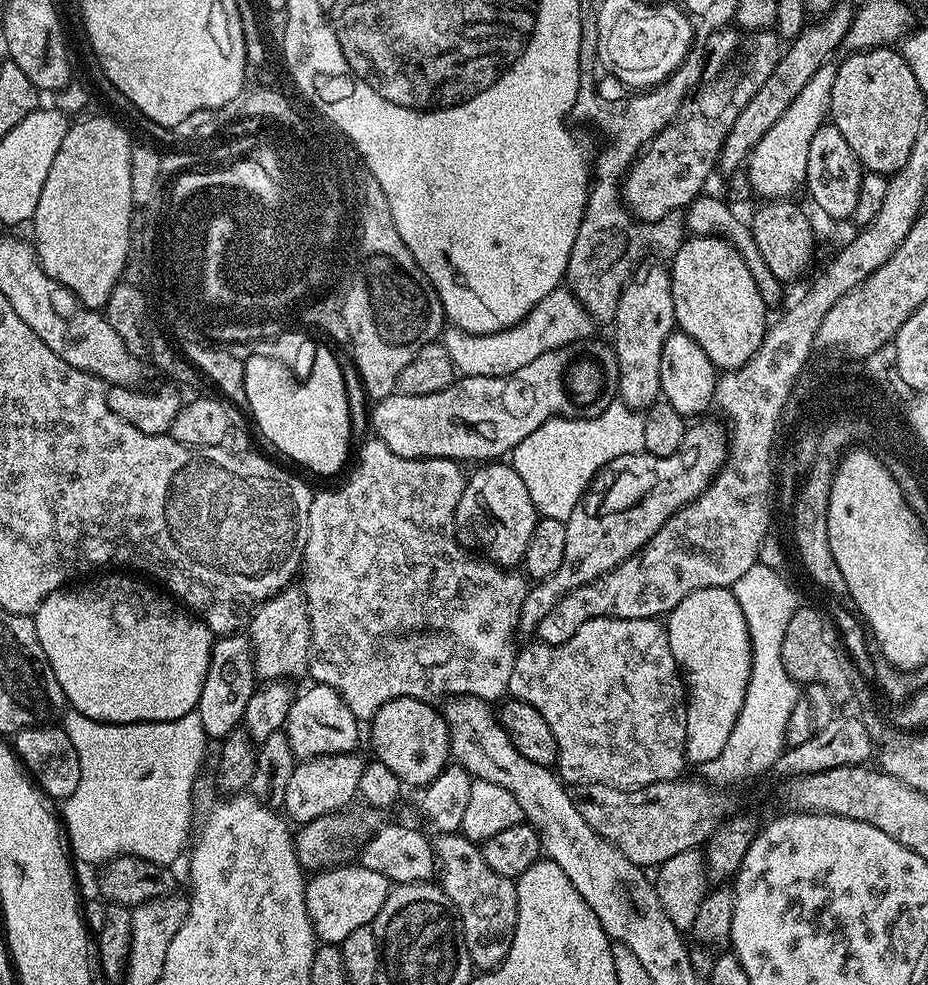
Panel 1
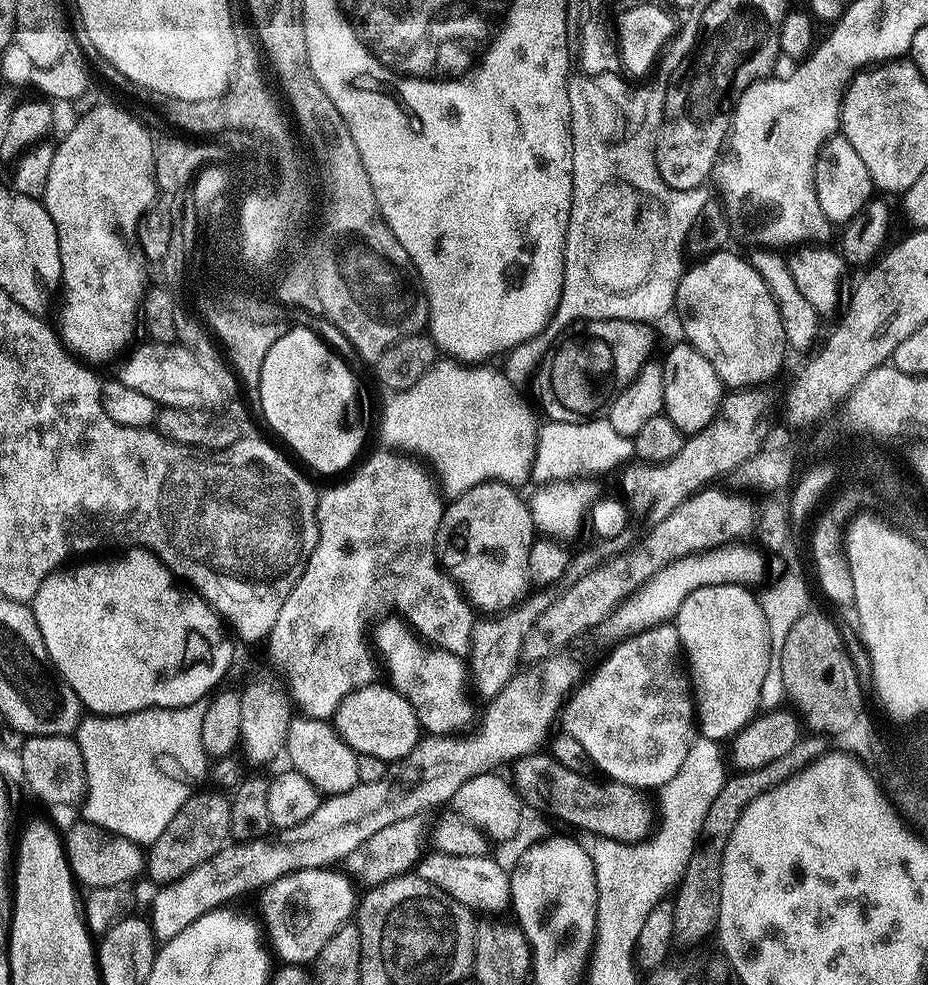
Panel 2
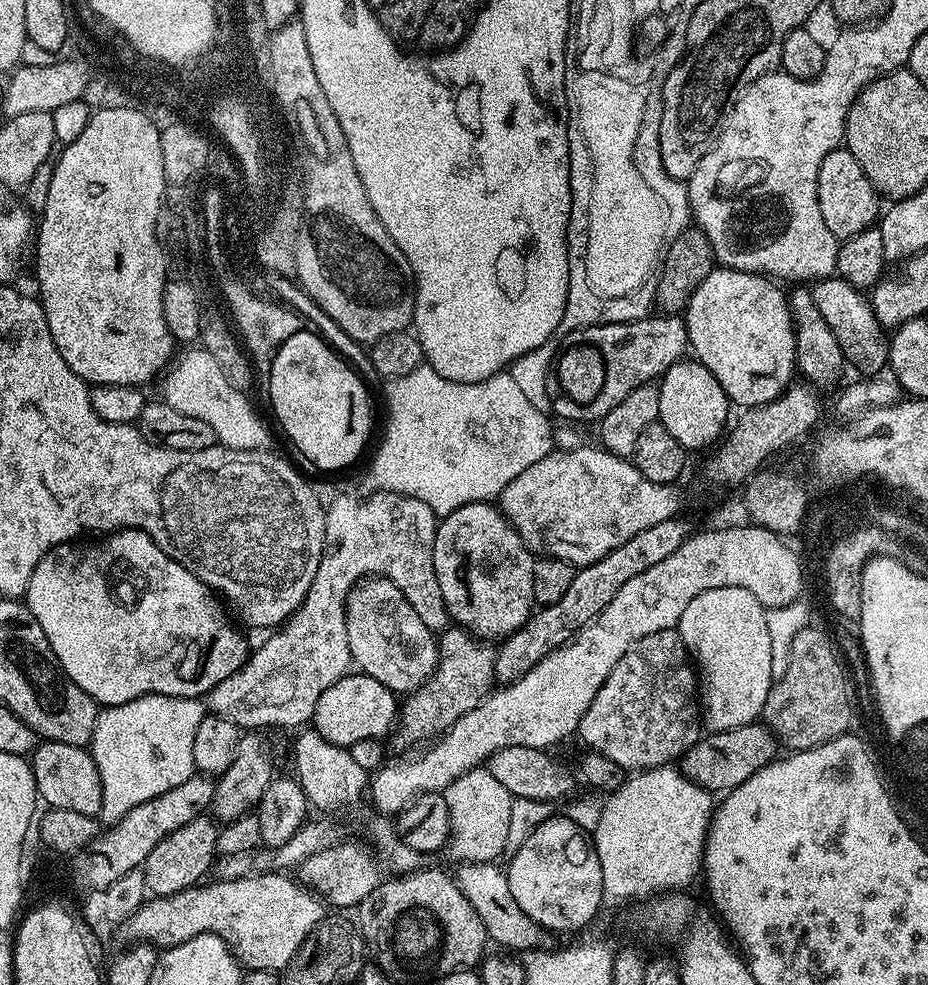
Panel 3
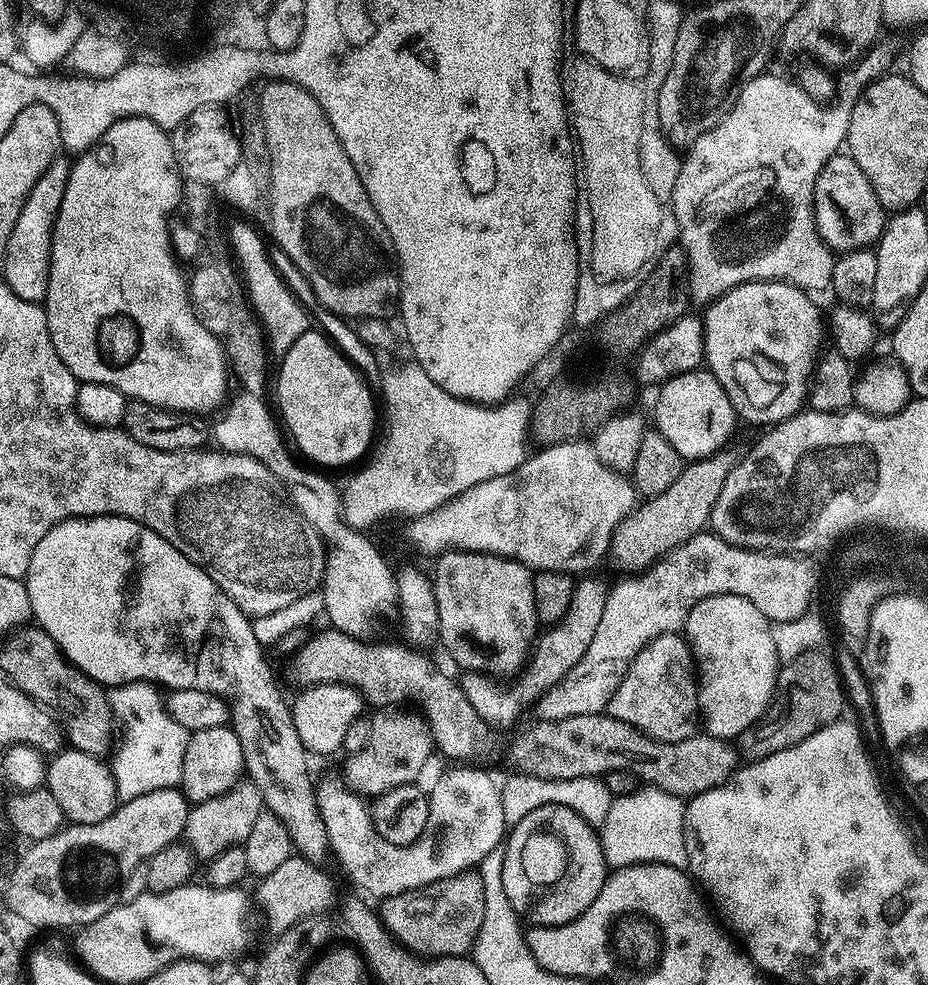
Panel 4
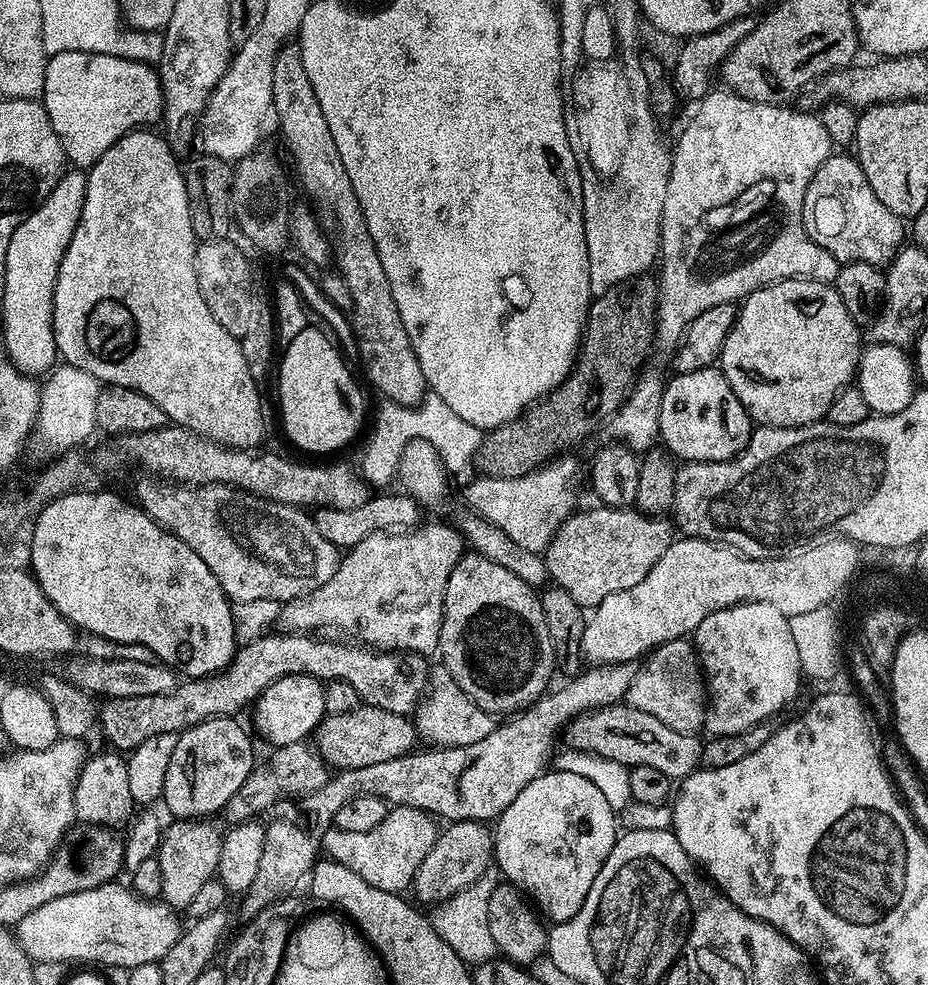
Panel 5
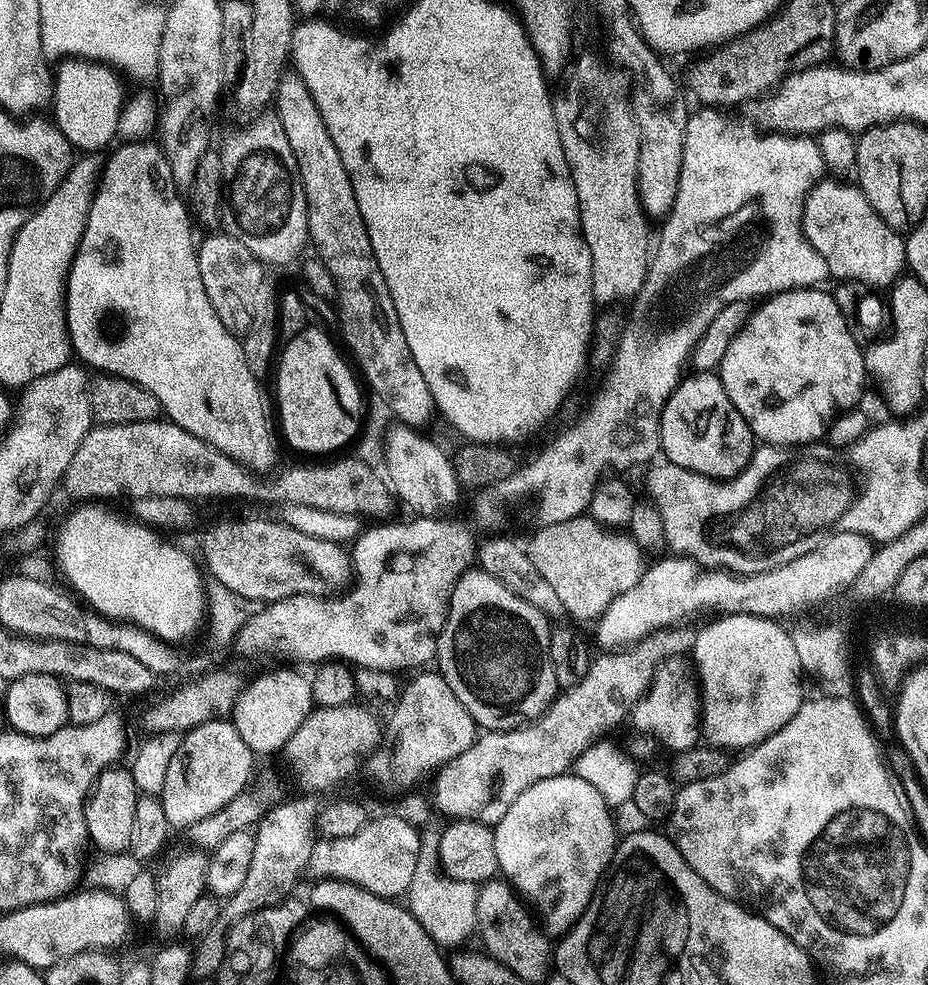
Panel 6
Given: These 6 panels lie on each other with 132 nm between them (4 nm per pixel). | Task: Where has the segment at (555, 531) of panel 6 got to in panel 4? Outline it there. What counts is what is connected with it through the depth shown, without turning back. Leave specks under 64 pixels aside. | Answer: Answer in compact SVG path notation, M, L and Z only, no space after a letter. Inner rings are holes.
M721 450L706 460L685 463L678 478L662 494L647 497L617 526L612 535L610 560L624 574L639 574L645 568L651 568L691 536L697 536L709 527L712 507L718 500L718 494L722 494L722 482L726 482L734 463L734 456L730 453Z

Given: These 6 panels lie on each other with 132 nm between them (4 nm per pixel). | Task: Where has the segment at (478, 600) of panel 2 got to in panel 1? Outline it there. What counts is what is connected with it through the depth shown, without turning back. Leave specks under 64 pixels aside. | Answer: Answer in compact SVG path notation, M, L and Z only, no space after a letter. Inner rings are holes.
M488 462L477 468L480 469L473 476L471 473L467 477L458 502L456 539L465 548L475 550L481 557L508 570L523 561L530 534L534 534L538 513L534 502L530 502L526 482L518 478L511 463Z

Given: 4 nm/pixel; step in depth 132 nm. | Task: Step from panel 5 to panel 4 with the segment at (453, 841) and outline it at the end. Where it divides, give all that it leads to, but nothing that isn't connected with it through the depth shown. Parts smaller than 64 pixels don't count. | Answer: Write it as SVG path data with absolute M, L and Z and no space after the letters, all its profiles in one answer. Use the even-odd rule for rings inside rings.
M479 871L459 872L450 878L381 899L380 921L400 944L425 958L464 956L471 953L472 943L482 926L484 913L484 879Z

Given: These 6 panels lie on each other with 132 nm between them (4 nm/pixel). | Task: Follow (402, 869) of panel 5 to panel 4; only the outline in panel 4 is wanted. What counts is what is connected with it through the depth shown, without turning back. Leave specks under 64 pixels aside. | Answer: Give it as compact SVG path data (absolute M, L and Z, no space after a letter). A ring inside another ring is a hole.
M452 768L444 772L430 787L428 798L428 821L426 830L418 839L406 846L394 846L376 833L372 825L372 814L369 805L351 788L334 780L319 781L316 784L316 801L326 822L326 834L331 855L336 856L344 872L369 897L387 898L403 892L413 892L415 888L425 888L428 884L442 878L450 878L459 872L475 869L486 858L490 850L501 847L506 836L506 827L502 816L502 800L497 781L492 781L488 772L480 768Z

